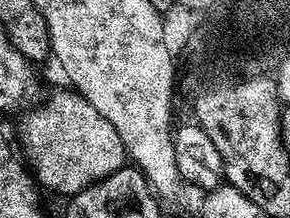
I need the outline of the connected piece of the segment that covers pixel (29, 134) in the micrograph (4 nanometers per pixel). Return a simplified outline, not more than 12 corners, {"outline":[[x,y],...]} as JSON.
{"outline":[[56,92],[22,127],[43,188],[73,197],[127,166],[120,133]]}

